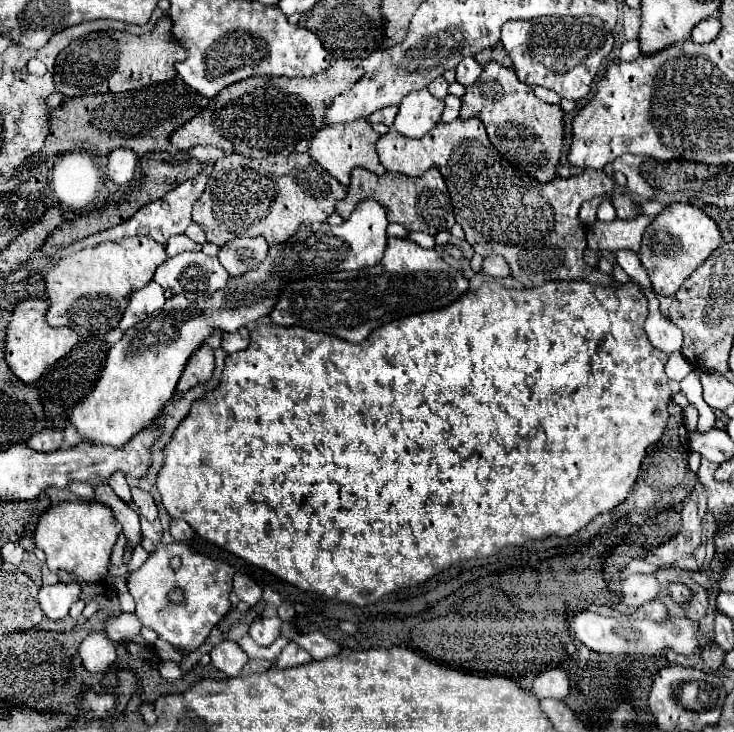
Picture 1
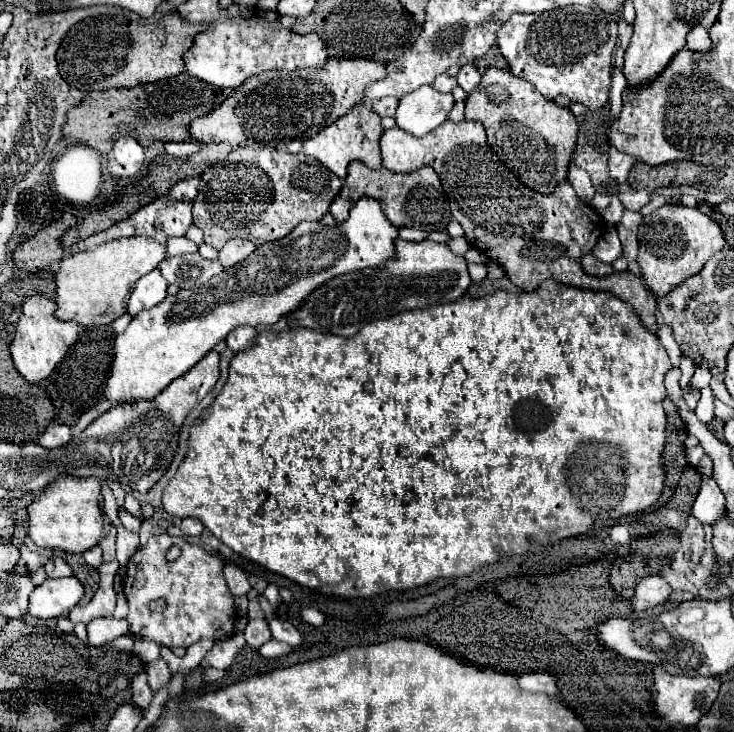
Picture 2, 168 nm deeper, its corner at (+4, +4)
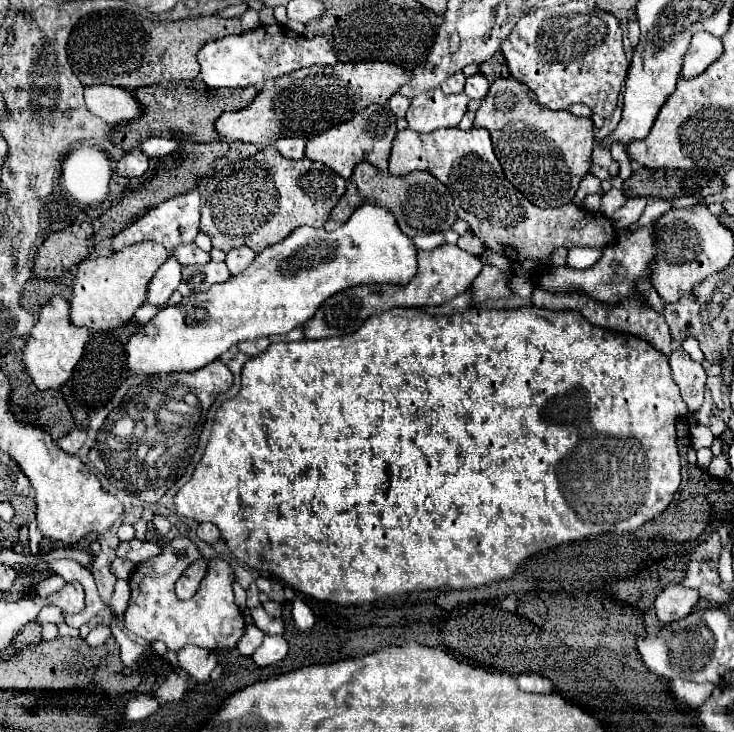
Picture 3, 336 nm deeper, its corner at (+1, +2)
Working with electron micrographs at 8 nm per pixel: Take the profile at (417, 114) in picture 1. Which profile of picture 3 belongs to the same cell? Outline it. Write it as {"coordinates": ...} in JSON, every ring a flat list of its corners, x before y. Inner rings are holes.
{"coordinates":[[429,89,417,95,407,111,409,129,431,133,441,127,457,127,467,111,469,97,465,93,445,95,441,89]]}

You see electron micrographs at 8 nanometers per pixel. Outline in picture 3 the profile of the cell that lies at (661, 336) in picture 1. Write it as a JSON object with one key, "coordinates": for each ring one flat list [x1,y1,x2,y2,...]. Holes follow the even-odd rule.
{"coordinates":[[683,349,673,351,669,357,671,375,681,389,683,401,689,405,689,411,697,411,703,405,703,391,705,391,705,369,701,363,693,361]]}

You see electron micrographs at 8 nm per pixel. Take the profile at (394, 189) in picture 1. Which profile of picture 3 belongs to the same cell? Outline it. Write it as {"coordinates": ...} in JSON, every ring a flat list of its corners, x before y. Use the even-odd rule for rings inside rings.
{"coordinates":[[359,163,351,179,347,181,345,195,331,211,331,219,345,223,351,217,351,213,363,203,375,203,375,205,387,207,395,215,399,229,407,233,407,237,447,231,457,221,457,213,455,213,453,197,449,189,441,181,437,181,433,175,429,175,427,171,411,171,409,175,393,177,389,173,377,171,371,163]]}

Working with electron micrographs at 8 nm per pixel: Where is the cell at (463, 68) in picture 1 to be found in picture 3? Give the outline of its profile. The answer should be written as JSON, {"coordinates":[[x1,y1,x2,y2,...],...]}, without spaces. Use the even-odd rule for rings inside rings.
{"coordinates":[[481,73,471,75,471,77,467,77,467,83,465,83,465,95,469,99,483,99,489,91,489,85,491,83]]}

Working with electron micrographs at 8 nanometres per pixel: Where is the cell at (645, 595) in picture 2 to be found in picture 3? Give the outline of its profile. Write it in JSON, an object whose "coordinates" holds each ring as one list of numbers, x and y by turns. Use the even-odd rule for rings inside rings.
{"coordinates":[[669,585,665,587,655,599,657,617,663,623,673,623,687,617,699,601,697,589,687,589,683,585]]}

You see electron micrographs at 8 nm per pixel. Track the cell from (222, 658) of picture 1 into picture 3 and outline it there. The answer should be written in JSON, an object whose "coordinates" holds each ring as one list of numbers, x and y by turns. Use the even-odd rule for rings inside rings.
{"coordinates":[[185,645,177,651,177,663,189,677,193,677,197,683,201,683,201,681,209,679,209,673,217,665,217,657,209,649]]}

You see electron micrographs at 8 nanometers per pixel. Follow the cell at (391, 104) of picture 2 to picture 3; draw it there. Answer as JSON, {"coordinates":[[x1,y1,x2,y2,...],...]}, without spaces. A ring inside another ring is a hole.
{"coordinates":[[395,93,395,95,389,99,389,107,391,107,391,111,395,113,395,117,405,117,409,105,411,105,411,99,409,99,409,97,403,97,401,93]]}

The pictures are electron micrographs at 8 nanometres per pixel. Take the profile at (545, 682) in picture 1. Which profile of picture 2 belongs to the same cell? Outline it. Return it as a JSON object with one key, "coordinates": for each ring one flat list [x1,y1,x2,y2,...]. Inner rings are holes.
{"coordinates":[[526,673,518,679,518,683,524,691,530,693,546,693,550,697,556,695,556,683,548,673]]}

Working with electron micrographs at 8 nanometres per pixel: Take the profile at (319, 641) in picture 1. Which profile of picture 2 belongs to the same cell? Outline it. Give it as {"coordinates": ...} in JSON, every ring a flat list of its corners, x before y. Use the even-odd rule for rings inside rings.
{"coordinates":[[270,619,270,621,268,621,268,625,270,625,270,631,272,631,272,637,274,637,274,639,278,639,278,641,288,643,290,647,298,647,298,645,304,641,302,631,298,631,290,621]]}

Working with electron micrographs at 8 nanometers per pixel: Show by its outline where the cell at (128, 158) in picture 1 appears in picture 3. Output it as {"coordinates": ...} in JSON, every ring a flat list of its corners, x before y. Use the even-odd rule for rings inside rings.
{"coordinates":[[133,149,133,151,125,153,117,161,117,173,123,175,123,177,141,177,148,167,149,159,139,149]]}

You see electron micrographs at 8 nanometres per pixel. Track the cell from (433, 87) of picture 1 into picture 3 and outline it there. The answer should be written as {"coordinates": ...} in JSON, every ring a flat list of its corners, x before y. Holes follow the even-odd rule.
{"coordinates":[[457,71,447,81,441,83,441,89,443,89,443,93,461,93,463,85,465,85,465,75,463,75,463,71]]}

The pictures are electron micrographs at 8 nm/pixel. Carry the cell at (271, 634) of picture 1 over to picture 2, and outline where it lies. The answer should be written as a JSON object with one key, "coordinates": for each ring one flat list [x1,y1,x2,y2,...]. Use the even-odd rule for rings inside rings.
{"coordinates":[[250,619,244,629,244,637,246,637,246,643,254,649,258,649,258,647,262,647,262,643,270,641,272,635,270,635,266,619]]}

